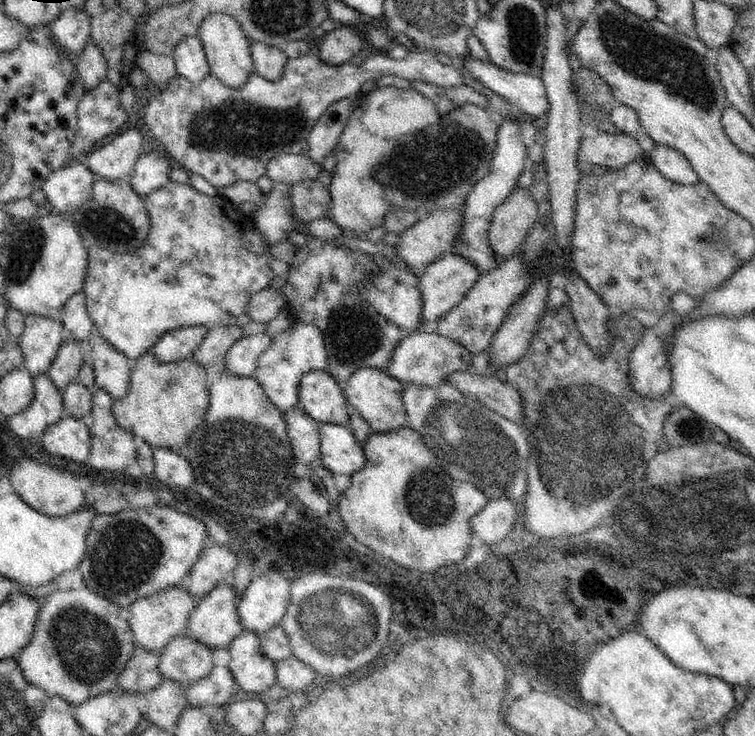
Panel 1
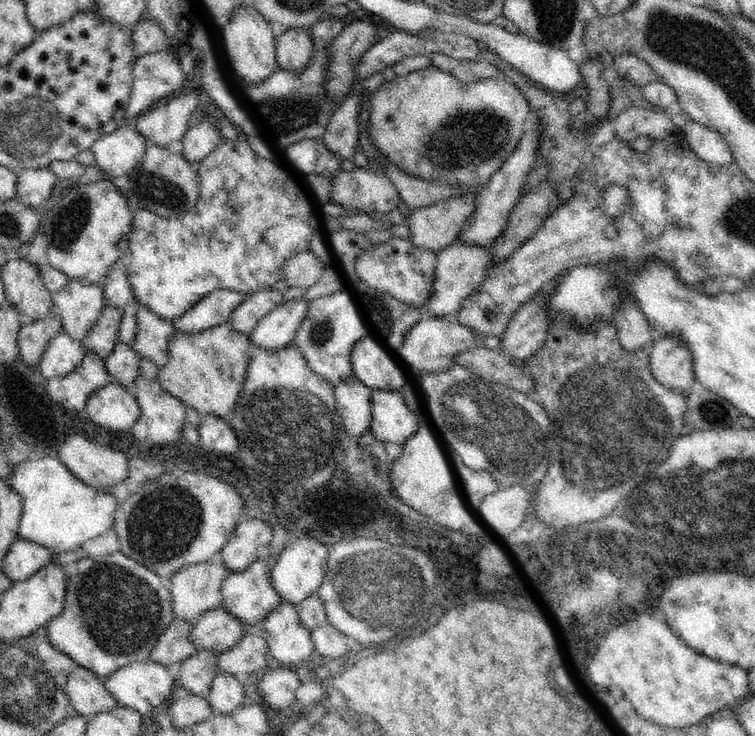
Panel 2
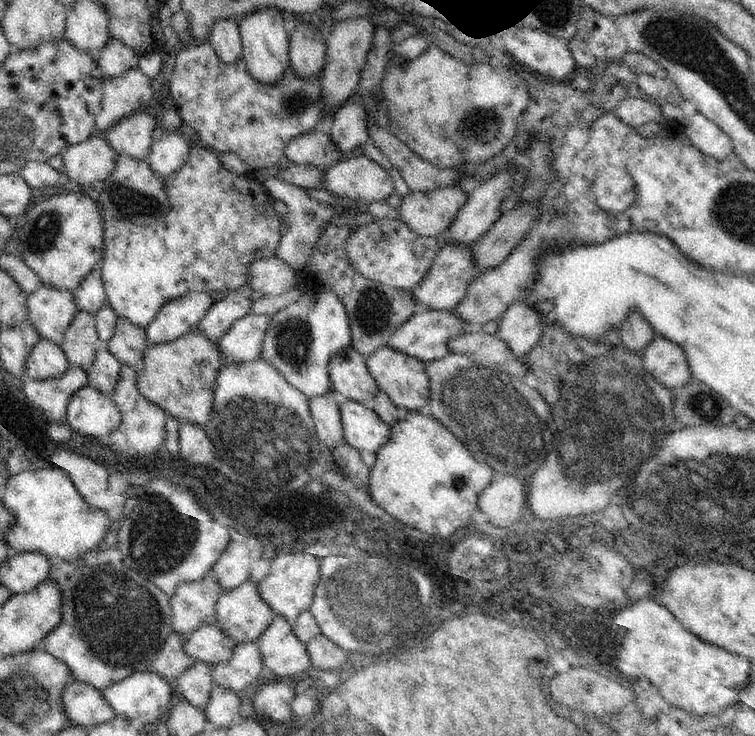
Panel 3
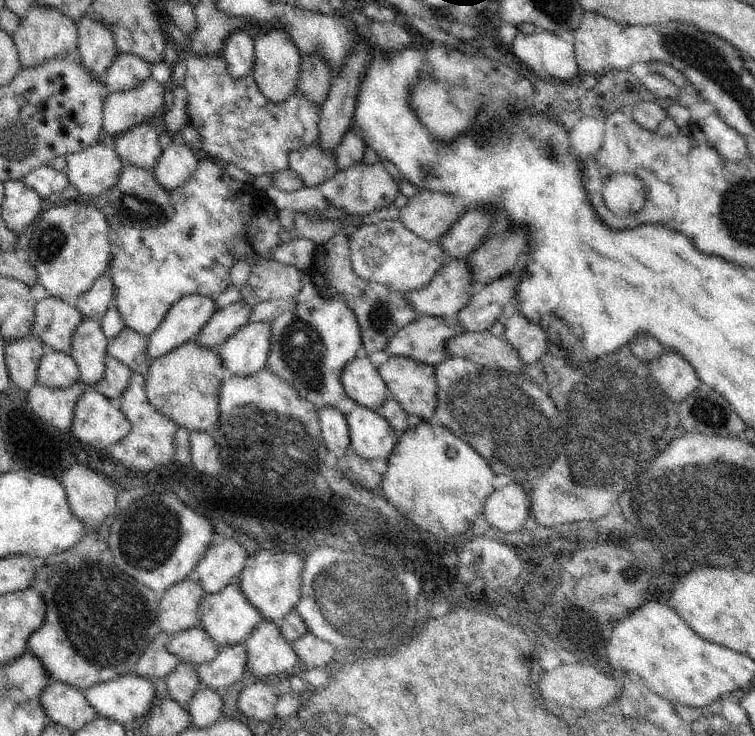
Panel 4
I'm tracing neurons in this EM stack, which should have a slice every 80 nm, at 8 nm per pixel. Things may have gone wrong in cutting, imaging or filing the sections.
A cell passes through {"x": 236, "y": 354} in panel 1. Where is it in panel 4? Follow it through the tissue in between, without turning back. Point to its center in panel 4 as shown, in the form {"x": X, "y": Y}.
{"x": 247, "y": 352}

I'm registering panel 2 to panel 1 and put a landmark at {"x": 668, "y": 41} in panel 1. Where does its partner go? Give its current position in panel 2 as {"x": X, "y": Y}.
{"x": 705, "y": 20}

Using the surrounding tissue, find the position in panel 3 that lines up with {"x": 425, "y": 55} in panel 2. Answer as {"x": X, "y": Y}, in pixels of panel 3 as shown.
{"x": 429, "y": 43}

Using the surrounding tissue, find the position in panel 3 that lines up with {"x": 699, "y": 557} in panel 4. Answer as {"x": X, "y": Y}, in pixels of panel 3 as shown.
{"x": 689, "y": 553}

